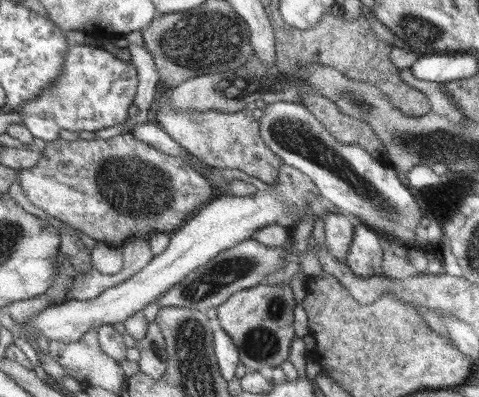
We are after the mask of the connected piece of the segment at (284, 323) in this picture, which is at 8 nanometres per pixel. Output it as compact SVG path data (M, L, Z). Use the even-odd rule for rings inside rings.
M262 282L244 291L235 292L225 303L217 306L217 323L237 346L238 361L249 371L262 372L262 368L276 368L288 358L294 340L294 308L296 300L290 284Z

